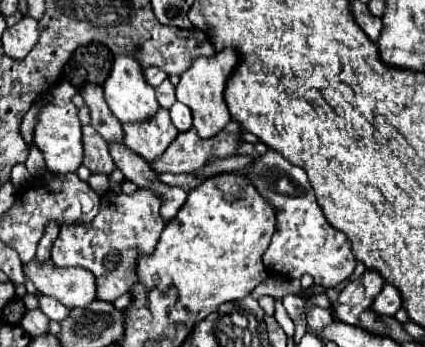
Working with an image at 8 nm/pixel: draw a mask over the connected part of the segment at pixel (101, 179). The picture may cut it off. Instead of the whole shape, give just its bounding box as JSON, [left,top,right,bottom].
[87,174,109,194]

